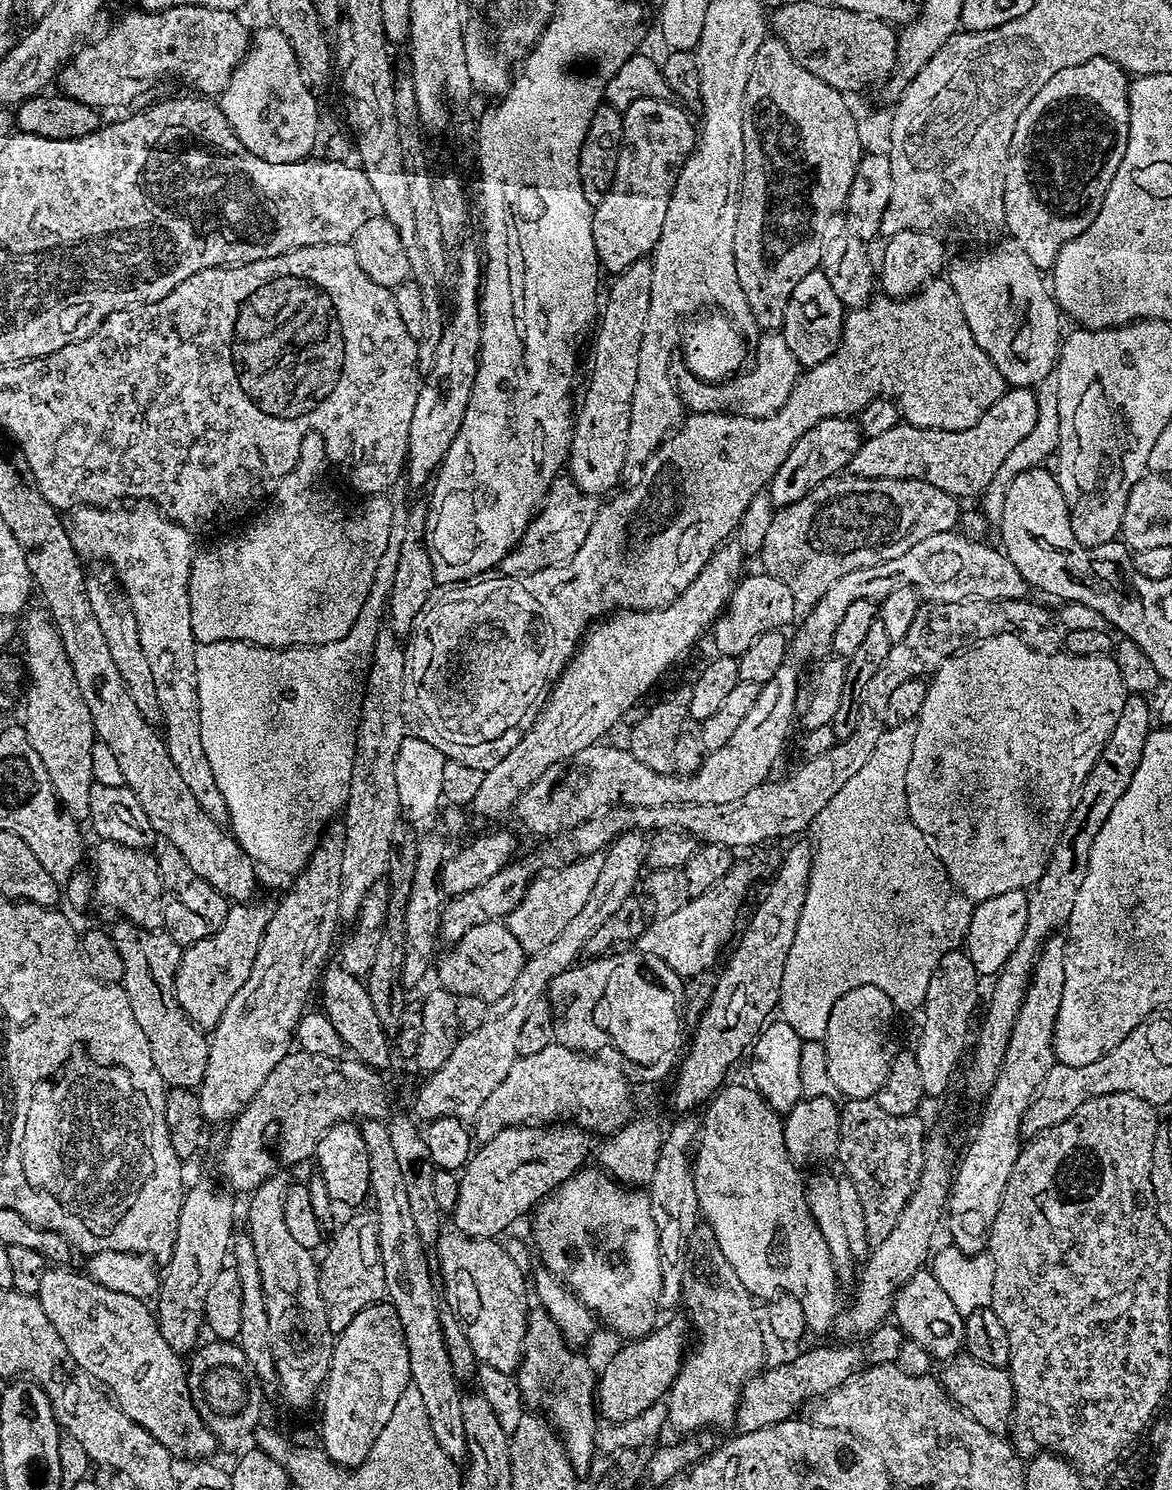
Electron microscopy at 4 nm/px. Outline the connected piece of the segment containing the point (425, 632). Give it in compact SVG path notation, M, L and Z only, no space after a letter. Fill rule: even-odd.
M489 575L487 578L473 578L467 582L441 587L435 595L424 603L422 610L418 610L418 614L414 614L412 630L406 640L406 663L404 665L402 711L404 719L410 725L416 739L424 740L434 750L440 751L445 761L462 762L466 766L477 770L483 769L485 765L491 766L502 762L502 758L506 758L506 754L510 754L510 750L514 746L518 746L518 742L523 738L524 733L532 727L538 709L538 699L543 693L535 675L536 671L539 673L542 668L542 653L538 647L537 637L532 637L533 617L530 615L527 607L524 609L512 597L512 588L507 584L507 582L509 583L507 579L501 578L499 575L496 575L497 577L491 576Z

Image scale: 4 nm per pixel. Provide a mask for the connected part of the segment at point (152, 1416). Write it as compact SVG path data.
M64 1266L57 1268L60 1268L57 1272L48 1270L41 1279L38 1299L42 1310L46 1310L46 1318L54 1322L54 1330L58 1330L62 1342L66 1342L66 1350L70 1350L74 1362L78 1362L83 1372L107 1389L114 1403L126 1414L126 1418L147 1430L171 1456L179 1459L181 1456L187 1462L200 1462L211 1457L208 1455L218 1448L216 1435L209 1430L194 1399L193 1389L192 1392L188 1389L188 1376L180 1361L183 1360L181 1353L175 1352L170 1342L162 1338L153 1309L147 1308L149 1305L145 1301L130 1294L106 1290L106 1286L96 1284L86 1274L78 1276L74 1272L67 1272Z

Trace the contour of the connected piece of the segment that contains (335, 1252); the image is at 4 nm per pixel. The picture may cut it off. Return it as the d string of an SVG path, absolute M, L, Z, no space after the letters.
M356 1214L340 1229L330 1248L330 1252L322 1258L318 1275L320 1278L320 1293L323 1296L324 1304L328 1308L327 1318L330 1328L334 1334L345 1330L346 1326L353 1321L354 1316L361 1310L372 1304L379 1303L386 1293L385 1278L382 1275L378 1253L378 1229L375 1217L371 1214Z

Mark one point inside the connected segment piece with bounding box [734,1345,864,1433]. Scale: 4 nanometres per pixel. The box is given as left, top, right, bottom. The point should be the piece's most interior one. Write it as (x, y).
(774, 1394)

